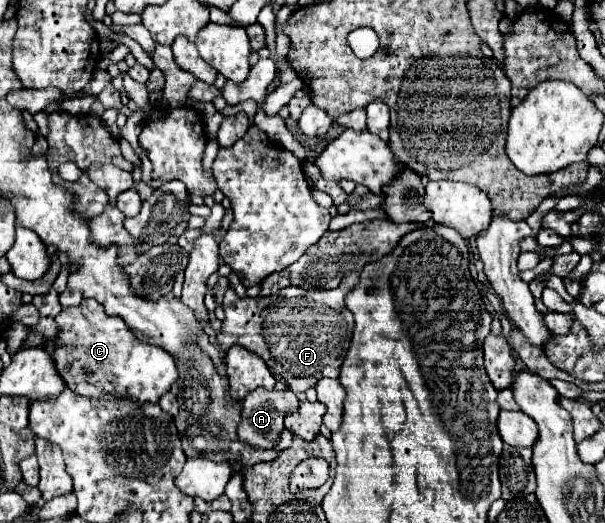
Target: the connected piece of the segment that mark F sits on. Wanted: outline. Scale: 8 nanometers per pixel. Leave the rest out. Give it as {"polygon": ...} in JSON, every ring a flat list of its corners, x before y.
{"polygon":[[351,270,347,276,343,276,341,284,333,290,305,290,299,286,287,286,281,288,275,296,257,296,257,298,239,298,233,288,225,290,223,296,223,326,217,334,217,344,223,352,227,352,233,344,239,344,247,348,249,352,257,354,265,360,267,368,275,376,275,380,283,382,289,390,295,394,305,392,307,388,313,388,321,378,339,378,339,366,345,360,345,354,349,350,349,340,353,334,353,314,345,306,345,296,359,284,359,272]]}

